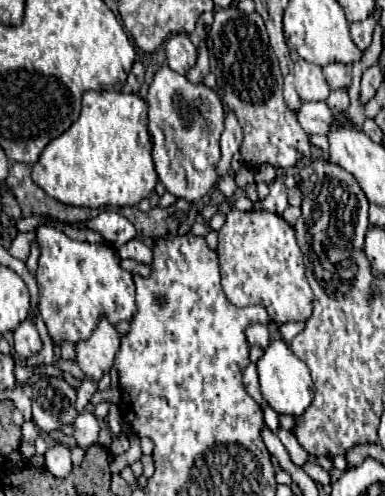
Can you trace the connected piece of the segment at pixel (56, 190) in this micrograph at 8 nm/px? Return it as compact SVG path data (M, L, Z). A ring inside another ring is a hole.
M86 92L80 118L44 148L32 178L46 194L70 206L136 206L154 192L158 182L148 134L148 104L138 94Z

